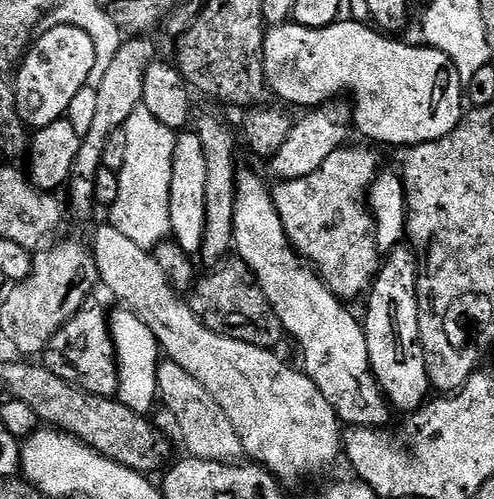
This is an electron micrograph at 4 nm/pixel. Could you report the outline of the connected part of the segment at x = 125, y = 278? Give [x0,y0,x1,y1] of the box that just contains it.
[92,226,344,482]

